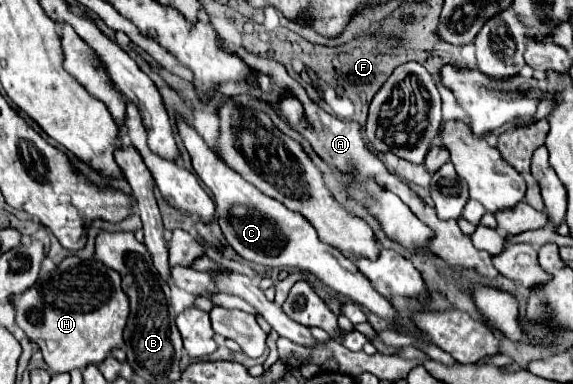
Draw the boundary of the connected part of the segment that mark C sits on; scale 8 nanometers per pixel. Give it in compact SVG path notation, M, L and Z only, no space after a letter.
M177 116L177 130L187 148L193 170L201 178L201 182L211 190L215 200L215 218L221 226L221 232L227 244L245 260L261 264L261 266L291 266L303 272L311 272L321 284L331 288L337 294L347 296L349 300L369 308L373 314L395 324L395 310L381 294L371 288L371 282L361 276L355 264L345 258L335 246L319 240L315 228L297 212L287 210L281 202L265 196L253 184L243 180L233 168L229 168L209 146L207 142L191 128L183 118Z

